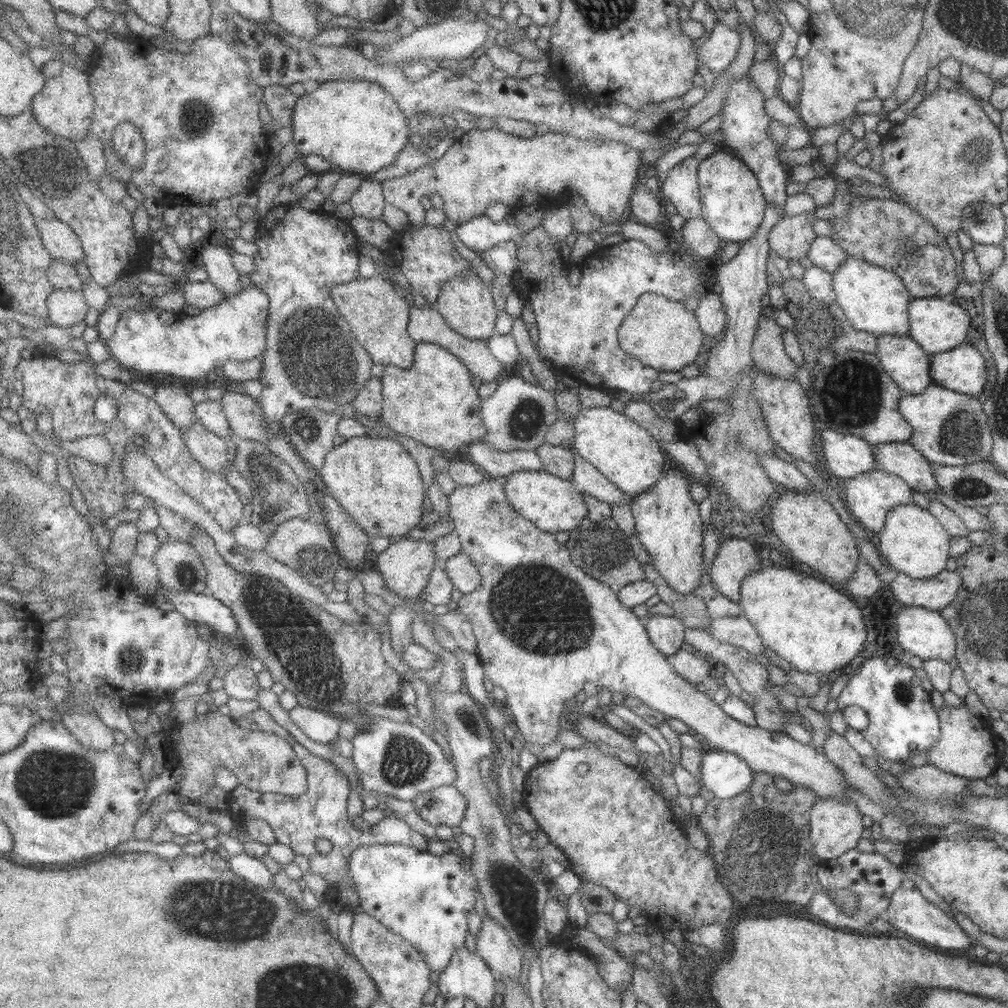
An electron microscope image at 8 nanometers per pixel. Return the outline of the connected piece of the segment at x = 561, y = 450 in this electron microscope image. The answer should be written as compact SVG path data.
M544 444L537 449L545 460L546 471L561 478L574 481L577 468L577 456L573 447Z

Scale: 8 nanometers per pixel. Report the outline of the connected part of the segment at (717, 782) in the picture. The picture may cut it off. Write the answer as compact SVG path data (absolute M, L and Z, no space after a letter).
M707 751L702 759L700 782L702 786L714 793L715 799L730 799L749 789L755 779L755 773L743 758L734 753Z

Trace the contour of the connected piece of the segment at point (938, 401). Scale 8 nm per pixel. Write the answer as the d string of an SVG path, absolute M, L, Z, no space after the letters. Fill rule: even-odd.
M933 383L922 394L902 396L898 412L914 430L909 442L932 464L964 466L988 461L992 456L991 427L987 425L982 403L976 397L960 394Z

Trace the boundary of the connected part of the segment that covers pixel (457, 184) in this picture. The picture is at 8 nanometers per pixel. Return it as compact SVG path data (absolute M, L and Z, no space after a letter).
M496 126L490 130L482 131L480 129L476 129L466 132L465 135L458 142L456 142L454 146L452 146L452 149L448 152L448 154L445 154L442 158L440 158L440 160L437 160L435 163L421 168L412 174L387 180L384 182L384 185L387 202L391 202L394 206L404 209L410 215L410 220L414 225L425 224L427 210L424 208L424 204L422 204L422 198L424 198L424 196L430 196L431 194L438 193L445 198L445 201L447 202L446 208L444 210L446 216L450 218L450 220L453 220L453 222L457 225L461 225L462 223L468 222L469 220L485 215L486 208L488 208L492 202L502 202L506 205L511 204L516 210L522 208L523 206L540 204L542 200L546 198L546 196L552 196L552 198L556 198L556 196L560 196L560 194L566 194L566 192L568 192L568 194L580 194L585 199L586 205L594 214L594 216L596 218L601 218L604 224L610 224L610 222L618 222L618 220L622 218L622 214L628 210L628 204L631 204L631 200L628 198L628 196L633 196L632 186L634 186L634 182L638 180L638 172L640 172L640 151L621 142L614 140L604 140L604 142L596 144L596 142L590 142L590 140L580 139L571 134L554 132L552 130L543 134L543 136L525 138L515 136L509 132L504 132L504 130L502 130L500 127Z

